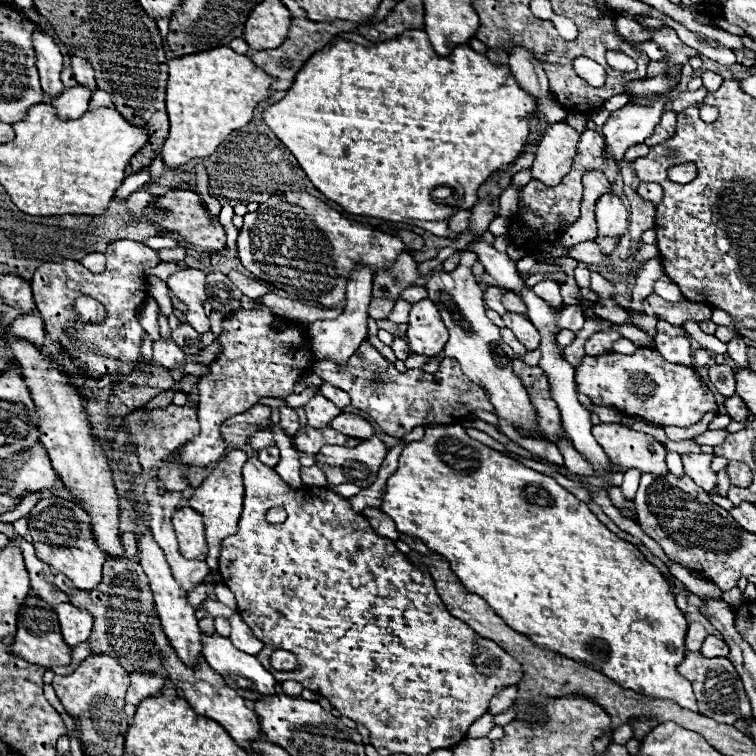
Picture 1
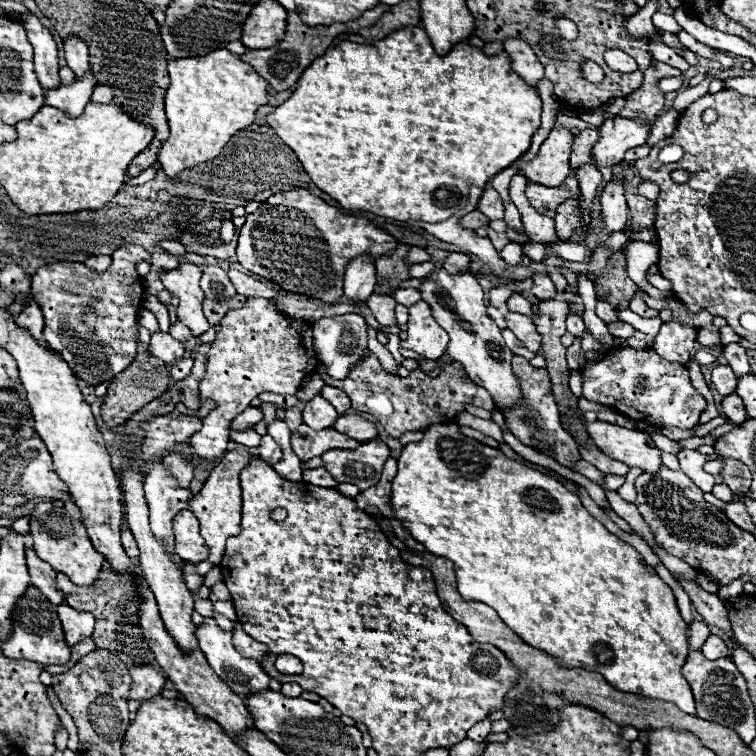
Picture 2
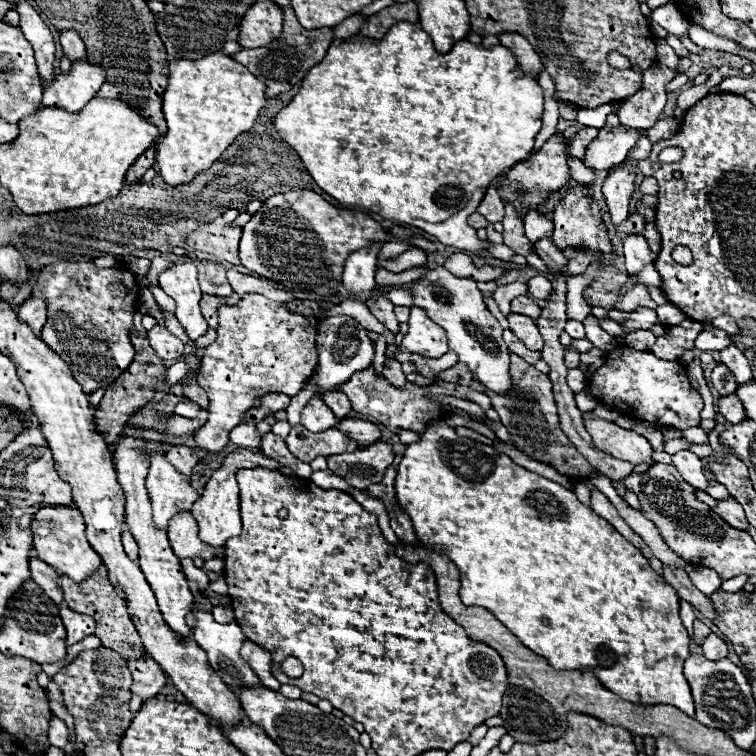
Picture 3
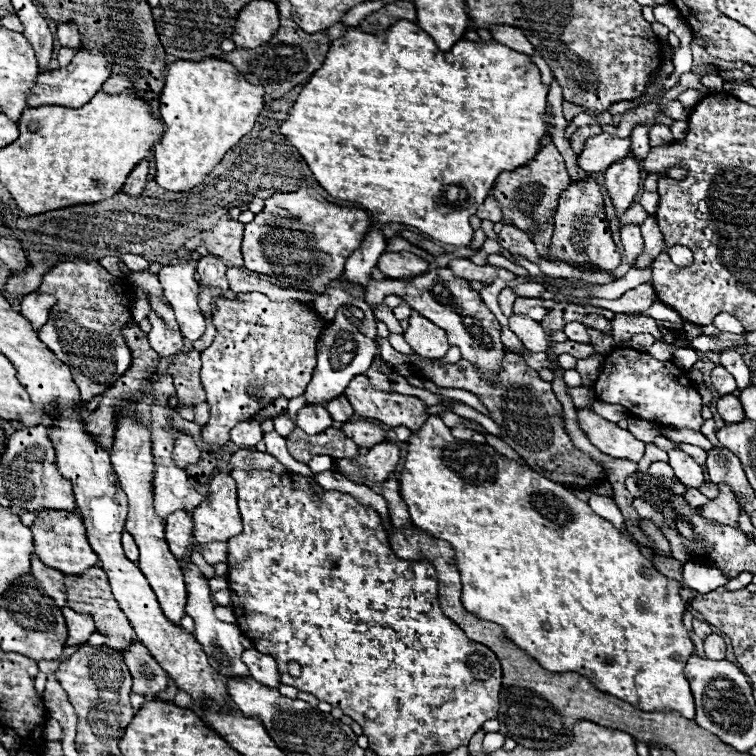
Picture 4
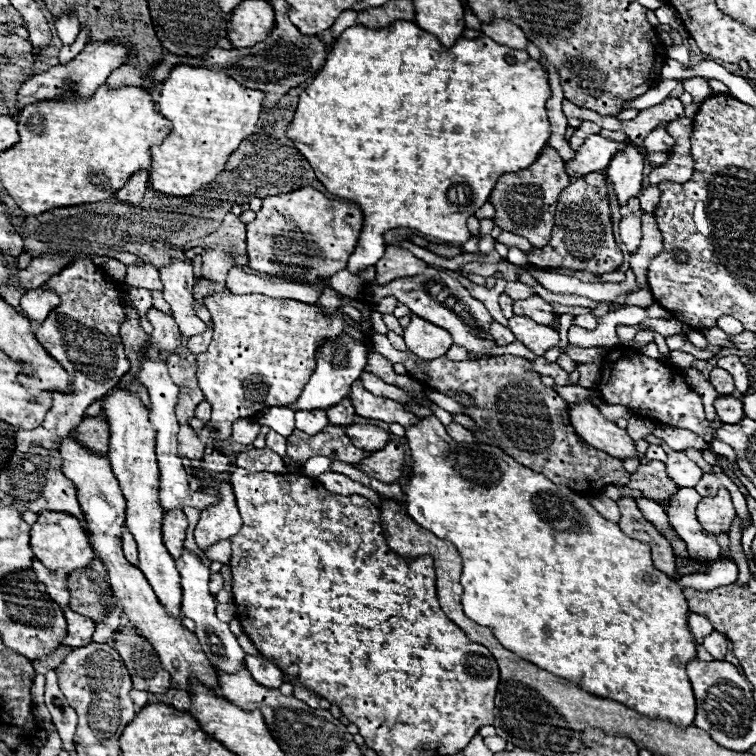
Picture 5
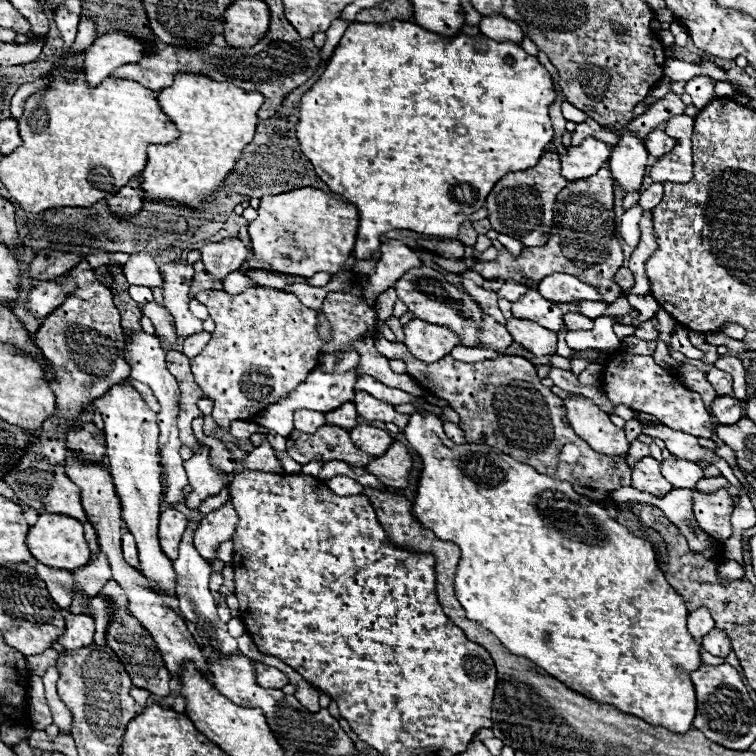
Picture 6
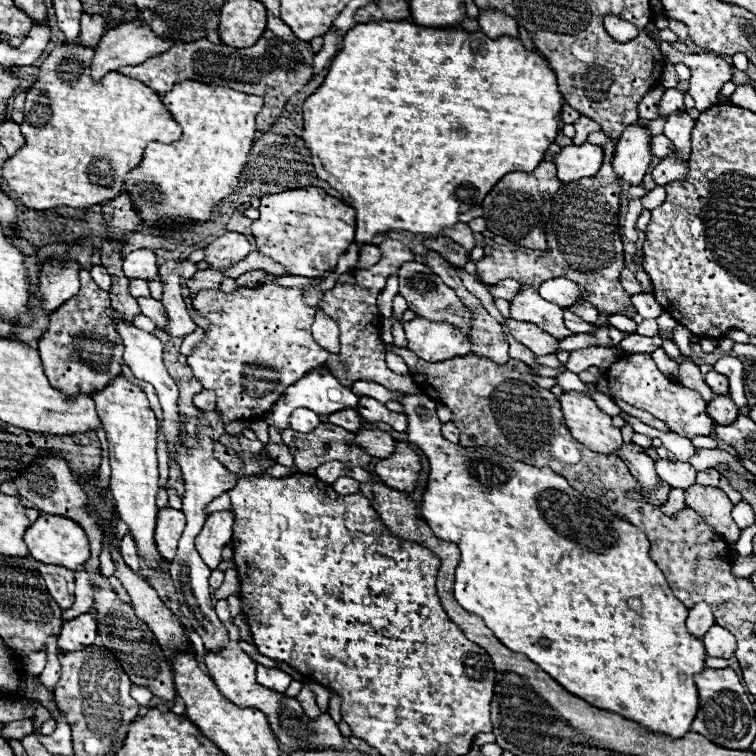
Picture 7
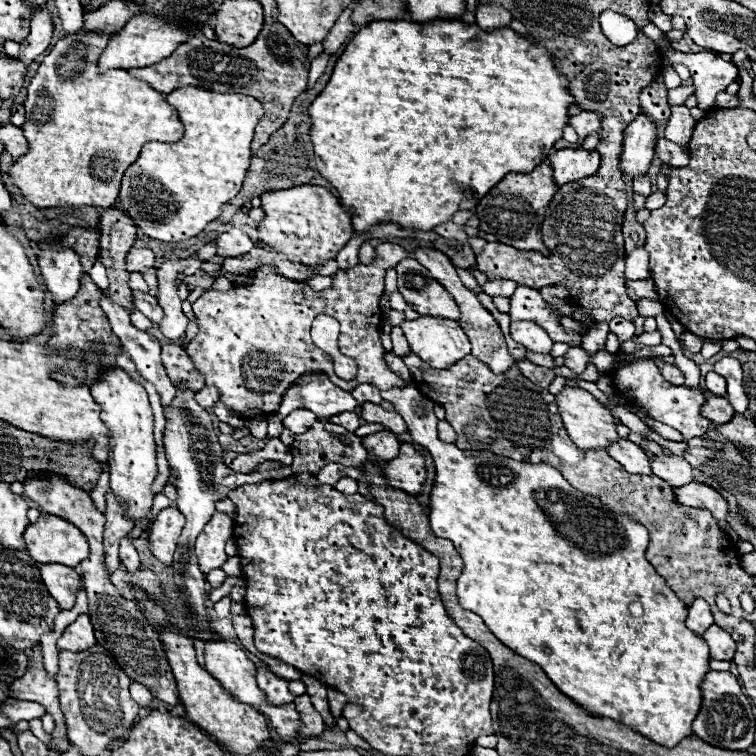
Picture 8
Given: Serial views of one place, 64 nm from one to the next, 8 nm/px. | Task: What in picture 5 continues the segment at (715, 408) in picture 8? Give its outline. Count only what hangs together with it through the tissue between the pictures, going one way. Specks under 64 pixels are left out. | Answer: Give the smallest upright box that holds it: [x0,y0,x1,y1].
[714,396,744,424]

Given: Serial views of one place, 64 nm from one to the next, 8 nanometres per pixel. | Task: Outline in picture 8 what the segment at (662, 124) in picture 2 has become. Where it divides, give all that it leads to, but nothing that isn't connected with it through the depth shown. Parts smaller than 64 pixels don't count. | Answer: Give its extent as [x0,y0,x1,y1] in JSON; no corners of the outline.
[656,138,690,168]

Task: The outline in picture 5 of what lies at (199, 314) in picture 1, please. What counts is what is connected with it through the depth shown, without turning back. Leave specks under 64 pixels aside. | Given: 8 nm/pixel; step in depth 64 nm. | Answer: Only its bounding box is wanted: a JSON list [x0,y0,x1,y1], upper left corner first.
[160,261,206,338]

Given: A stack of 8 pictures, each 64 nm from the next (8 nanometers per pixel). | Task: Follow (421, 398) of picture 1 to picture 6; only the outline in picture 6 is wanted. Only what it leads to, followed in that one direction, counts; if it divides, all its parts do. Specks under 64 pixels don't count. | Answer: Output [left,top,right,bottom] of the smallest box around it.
[354,392,408,428]

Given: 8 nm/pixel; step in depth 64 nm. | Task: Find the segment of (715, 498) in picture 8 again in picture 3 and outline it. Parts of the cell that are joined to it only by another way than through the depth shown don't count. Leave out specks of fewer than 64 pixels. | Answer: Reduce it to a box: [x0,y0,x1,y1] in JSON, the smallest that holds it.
[710,498,746,528]

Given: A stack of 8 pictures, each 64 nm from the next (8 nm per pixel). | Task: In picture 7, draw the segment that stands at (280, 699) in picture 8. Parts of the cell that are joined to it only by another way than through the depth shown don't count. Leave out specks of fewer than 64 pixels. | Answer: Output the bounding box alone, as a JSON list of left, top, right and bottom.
[256,664,292,694]

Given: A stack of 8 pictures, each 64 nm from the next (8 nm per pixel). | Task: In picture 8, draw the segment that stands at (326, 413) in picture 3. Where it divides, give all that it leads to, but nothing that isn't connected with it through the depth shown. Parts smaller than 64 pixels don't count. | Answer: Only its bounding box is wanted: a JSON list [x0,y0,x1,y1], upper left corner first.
[284,410,318,434]

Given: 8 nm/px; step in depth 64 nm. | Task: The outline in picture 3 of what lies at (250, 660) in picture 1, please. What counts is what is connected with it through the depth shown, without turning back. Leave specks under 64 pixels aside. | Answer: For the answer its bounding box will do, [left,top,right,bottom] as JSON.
[192,602,260,692]

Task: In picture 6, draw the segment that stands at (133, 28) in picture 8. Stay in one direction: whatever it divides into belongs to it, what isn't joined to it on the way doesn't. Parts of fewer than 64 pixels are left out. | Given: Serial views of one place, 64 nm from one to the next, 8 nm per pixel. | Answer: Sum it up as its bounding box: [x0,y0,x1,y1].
[84,32,146,88]

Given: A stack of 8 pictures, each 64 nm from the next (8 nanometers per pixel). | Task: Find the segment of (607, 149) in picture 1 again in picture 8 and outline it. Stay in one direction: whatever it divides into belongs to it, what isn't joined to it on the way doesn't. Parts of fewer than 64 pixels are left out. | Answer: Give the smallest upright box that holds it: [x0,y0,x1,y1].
[550,148,600,186]

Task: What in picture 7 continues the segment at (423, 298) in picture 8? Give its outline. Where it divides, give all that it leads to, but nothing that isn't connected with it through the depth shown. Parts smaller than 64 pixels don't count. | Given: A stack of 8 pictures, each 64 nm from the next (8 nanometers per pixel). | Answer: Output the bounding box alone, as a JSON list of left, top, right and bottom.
[398,262,470,334]

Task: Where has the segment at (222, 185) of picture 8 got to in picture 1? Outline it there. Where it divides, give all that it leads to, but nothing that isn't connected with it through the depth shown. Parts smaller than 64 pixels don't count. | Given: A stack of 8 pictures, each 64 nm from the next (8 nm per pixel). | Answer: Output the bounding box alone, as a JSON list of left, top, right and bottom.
[160,46,272,170]

